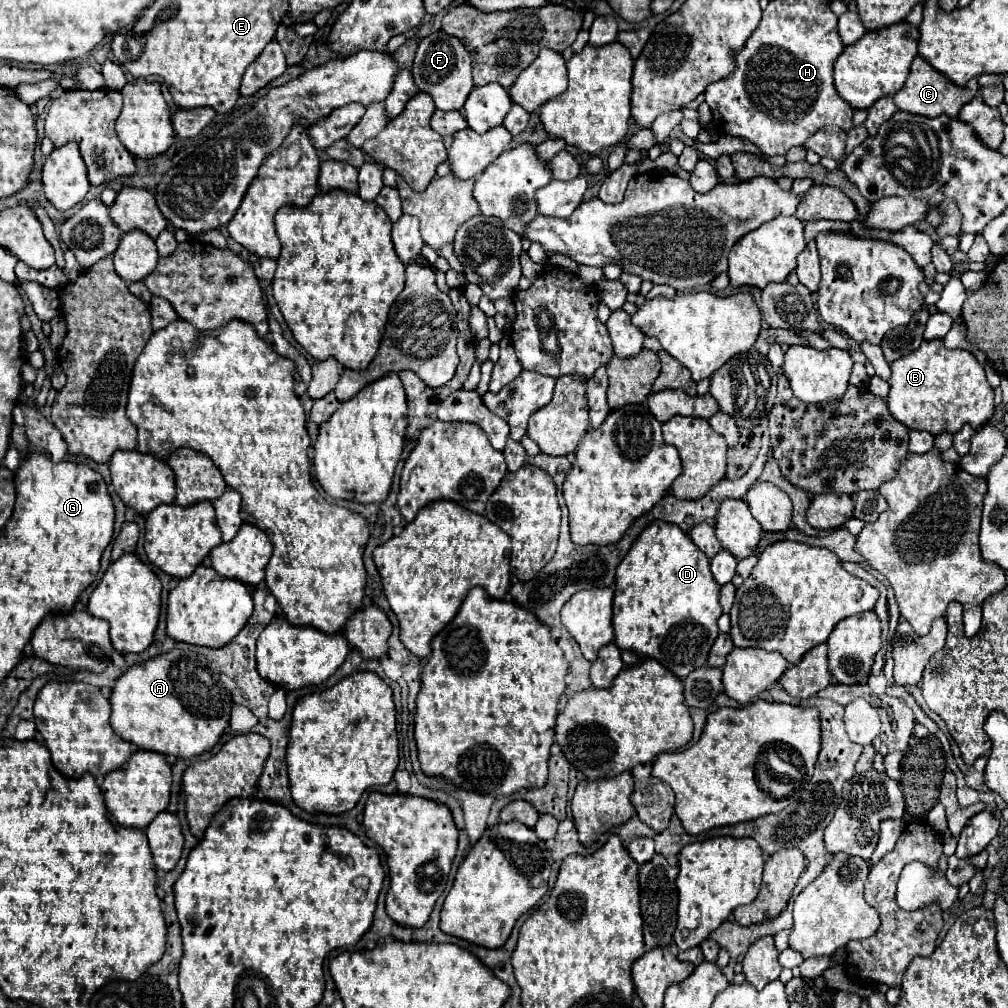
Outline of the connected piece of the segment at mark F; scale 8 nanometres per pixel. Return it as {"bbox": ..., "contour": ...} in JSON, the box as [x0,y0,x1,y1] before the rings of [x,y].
{"bbox":[412,31,474,111],"contour":[[[436,31],[430,37],[422,39],[416,51],[414,65],[412,65],[412,77],[414,77],[416,87],[428,93],[434,99],[436,109],[442,109],[442,111],[462,109],[468,93],[474,89],[470,55],[466,53],[466,47],[456,37],[444,31]]]}

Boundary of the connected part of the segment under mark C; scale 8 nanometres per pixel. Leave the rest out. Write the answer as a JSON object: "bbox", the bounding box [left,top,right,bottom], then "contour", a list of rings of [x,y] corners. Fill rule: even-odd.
{"bbox":[894,57,978,117],"contour":[[[916,57],[910,67],[910,75],[906,79],[906,85],[894,95],[894,103],[900,111],[912,113],[912,115],[922,115],[922,117],[938,117],[938,115],[948,115],[948,117],[958,117],[960,109],[974,99],[978,93],[978,83],[976,79],[970,79],[968,85],[960,87],[948,81],[942,73],[932,69],[922,57]]]}

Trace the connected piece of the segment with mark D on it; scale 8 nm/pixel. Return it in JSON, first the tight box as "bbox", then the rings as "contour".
{"bbox":[614,523,722,679],"contour":[[[652,523],[642,531],[636,539],[636,545],[628,551],[624,561],[616,571],[616,593],[614,593],[614,643],[620,649],[634,651],[644,659],[656,659],[676,677],[684,679],[694,669],[706,665],[706,657],[710,647],[718,637],[718,617],[722,615],[722,607],[718,603],[720,585],[712,577],[710,561],[696,549],[692,539],[680,531],[676,525],[668,523]]]}

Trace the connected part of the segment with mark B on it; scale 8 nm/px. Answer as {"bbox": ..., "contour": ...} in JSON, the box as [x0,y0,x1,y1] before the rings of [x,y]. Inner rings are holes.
{"bbox":[886,339,994,435],"contour":[[[940,339],[922,341],[920,349],[908,353],[906,357],[896,359],[892,365],[890,377],[890,393],[886,397],[888,409],[896,421],[906,425],[908,429],[928,431],[932,435],[940,433],[958,433],[962,425],[970,425],[972,429],[980,429],[994,417],[994,389],[986,381],[984,367],[978,359],[964,349],[946,349]]]}

